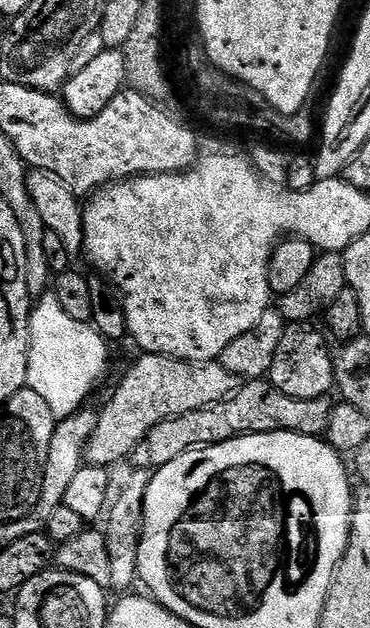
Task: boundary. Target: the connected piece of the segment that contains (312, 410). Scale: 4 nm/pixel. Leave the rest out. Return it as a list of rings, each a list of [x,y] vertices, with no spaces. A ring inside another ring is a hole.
[[[267,379],[249,381],[240,384],[226,401],[209,403],[209,407],[201,407],[201,411],[189,411],[189,415],[177,415],[157,423],[157,427],[137,443],[129,461],[135,469],[154,471],[165,467],[165,463],[173,463],[177,455],[185,455],[190,449],[203,449],[206,445],[225,443],[250,433],[300,433],[322,438],[333,408],[329,402],[327,397],[293,399],[293,395],[277,391]]]

